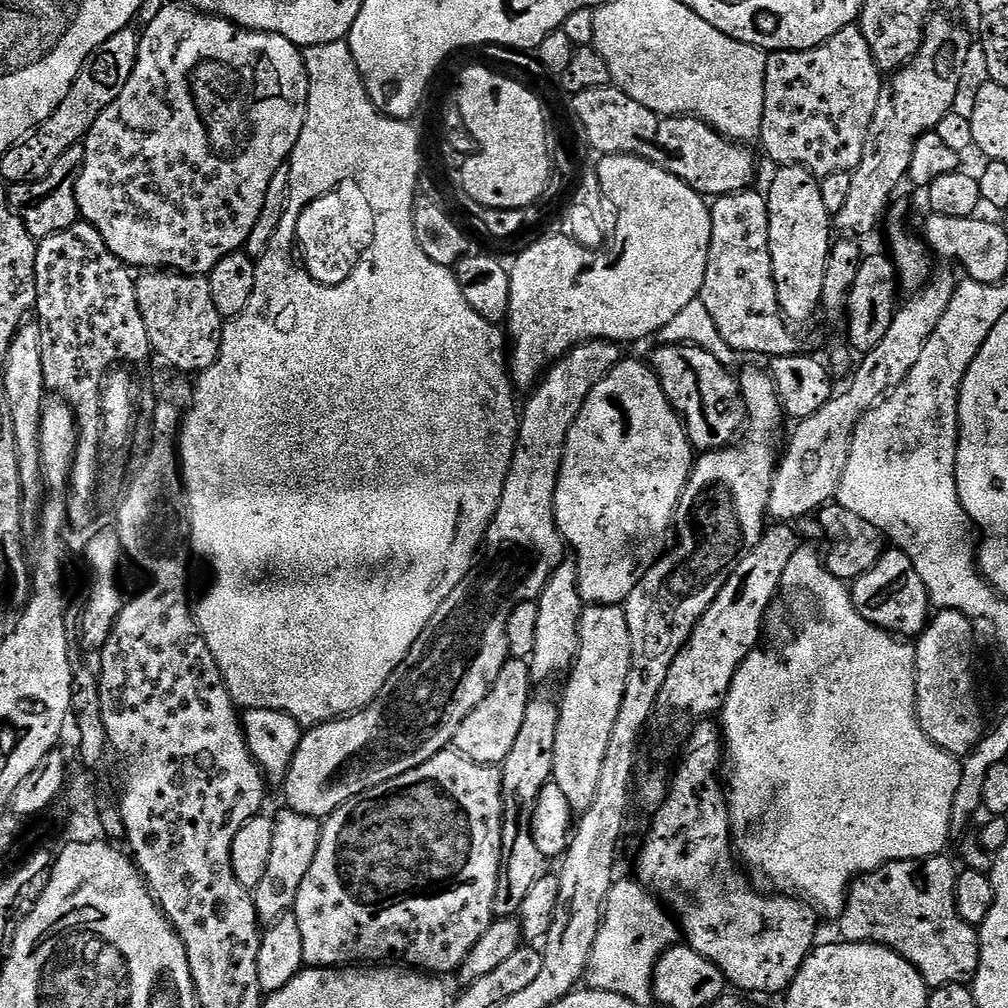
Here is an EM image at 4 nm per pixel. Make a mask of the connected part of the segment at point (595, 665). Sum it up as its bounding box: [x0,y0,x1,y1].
[551,604,632,814]

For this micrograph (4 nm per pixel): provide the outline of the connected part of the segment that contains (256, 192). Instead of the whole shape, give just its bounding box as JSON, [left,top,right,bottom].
[76,3,308,276]

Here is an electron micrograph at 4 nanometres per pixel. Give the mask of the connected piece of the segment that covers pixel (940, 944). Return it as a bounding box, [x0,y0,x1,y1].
[838,854,980,989]

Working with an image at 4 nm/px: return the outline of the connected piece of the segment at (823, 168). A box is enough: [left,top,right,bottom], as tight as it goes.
[758,26,882,178]

